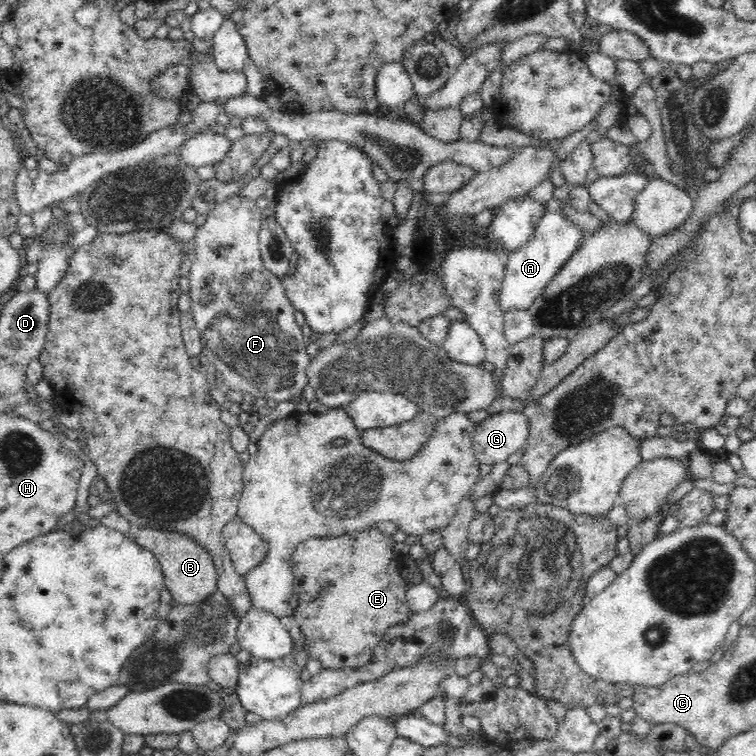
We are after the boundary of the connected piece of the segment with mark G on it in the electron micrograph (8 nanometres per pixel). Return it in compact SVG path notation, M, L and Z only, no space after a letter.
M523 411L489 415L477 425L472 448L478 462L495 465L507 461L527 443L529 424Z

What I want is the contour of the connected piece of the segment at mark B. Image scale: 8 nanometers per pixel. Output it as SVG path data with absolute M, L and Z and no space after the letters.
M146 527L141 528L133 540L158 559L165 578L164 584L175 604L194 604L218 589L218 573L213 558L187 534Z

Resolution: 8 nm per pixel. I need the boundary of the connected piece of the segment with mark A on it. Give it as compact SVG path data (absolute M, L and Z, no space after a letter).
M546 212L536 225L536 230L530 241L517 252L506 257L505 277L502 280L499 294L500 313L510 310L529 310L538 296L542 296L546 286L558 274L558 270L566 264L566 260L574 255L583 242L585 231L578 224L571 222L560 212Z

